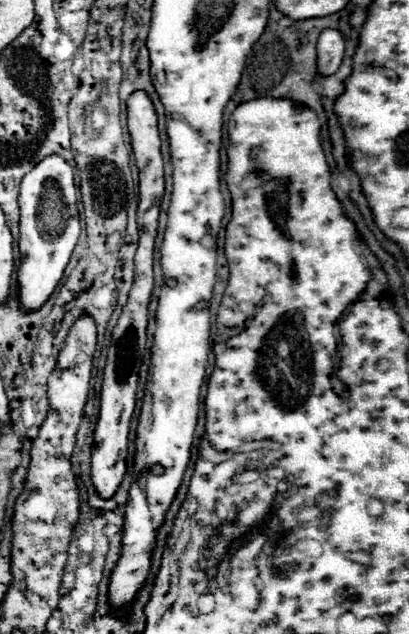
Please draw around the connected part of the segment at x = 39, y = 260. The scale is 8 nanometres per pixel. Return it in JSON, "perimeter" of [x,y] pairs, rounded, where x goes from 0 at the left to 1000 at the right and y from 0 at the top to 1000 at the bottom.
{"perimeter":[[[112,246],[93,256],[49,290],[49,423],[44,423],[44,473],[59,492],[98,489],[152,442],[176,394],[196,372],[181,265],[147,246]]]}

